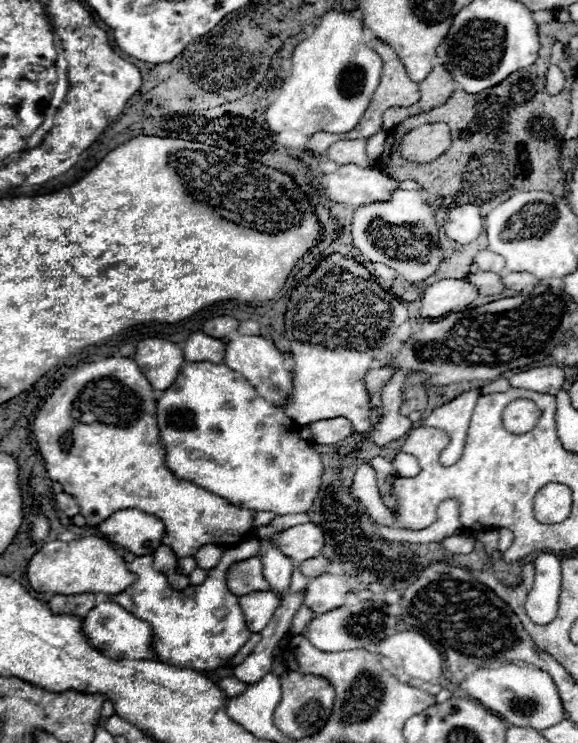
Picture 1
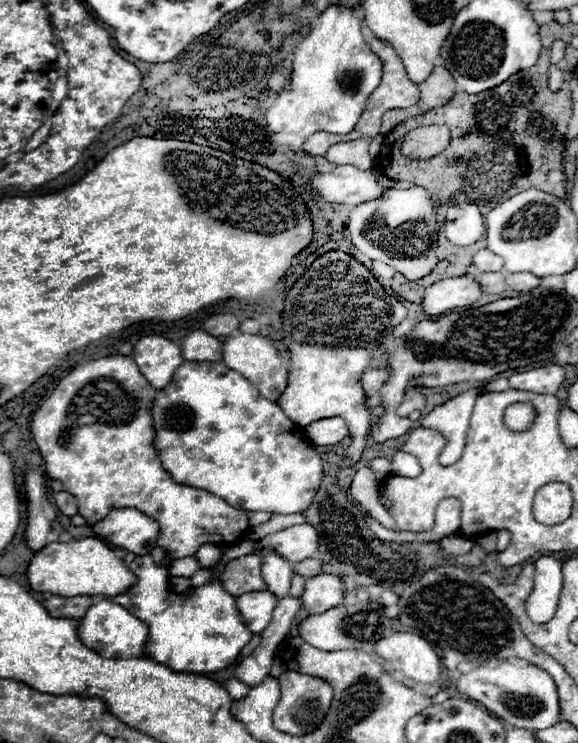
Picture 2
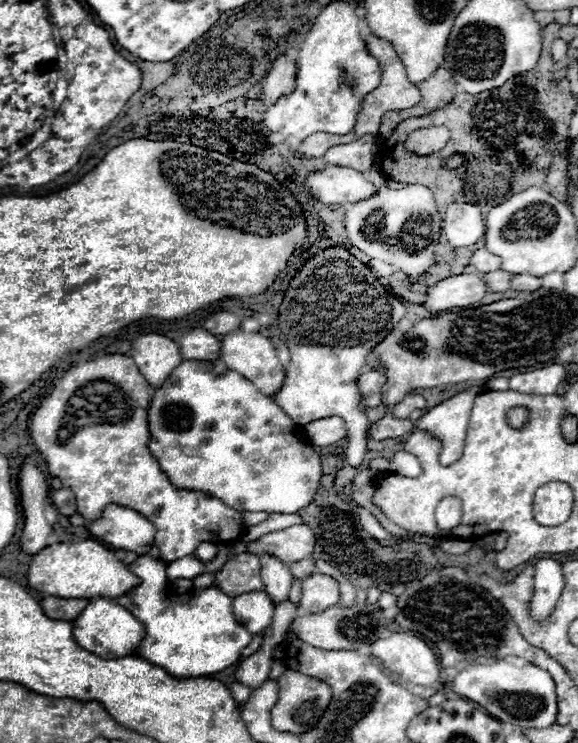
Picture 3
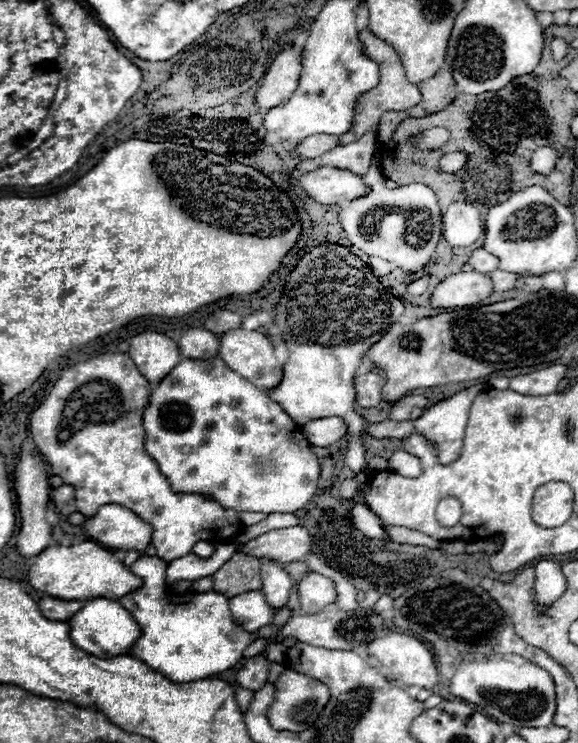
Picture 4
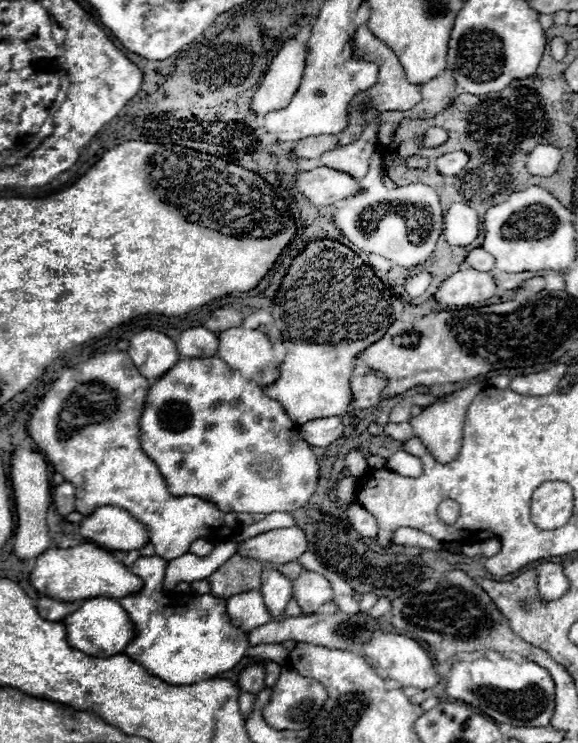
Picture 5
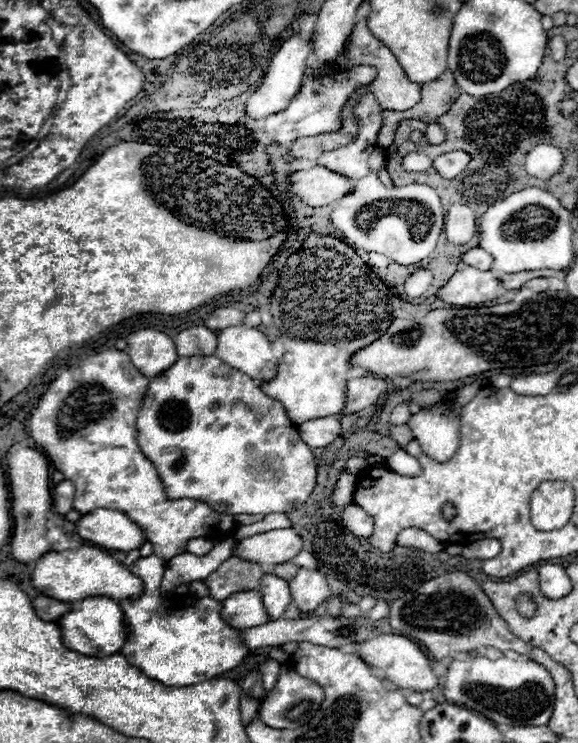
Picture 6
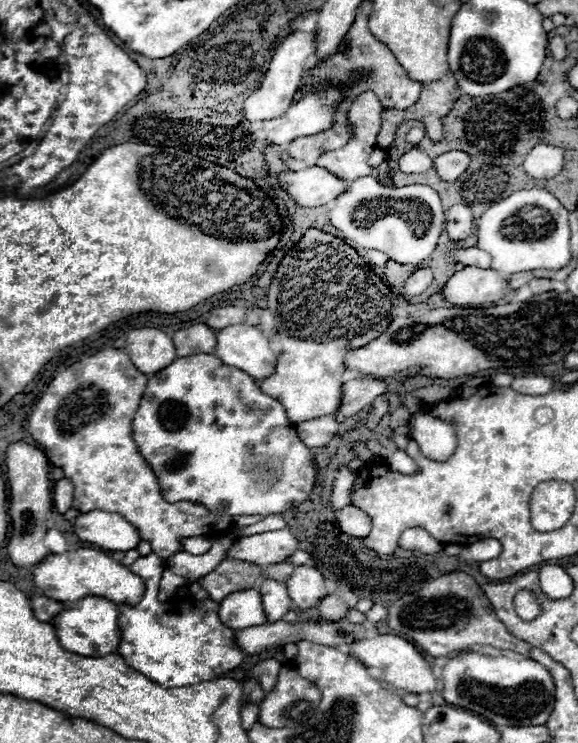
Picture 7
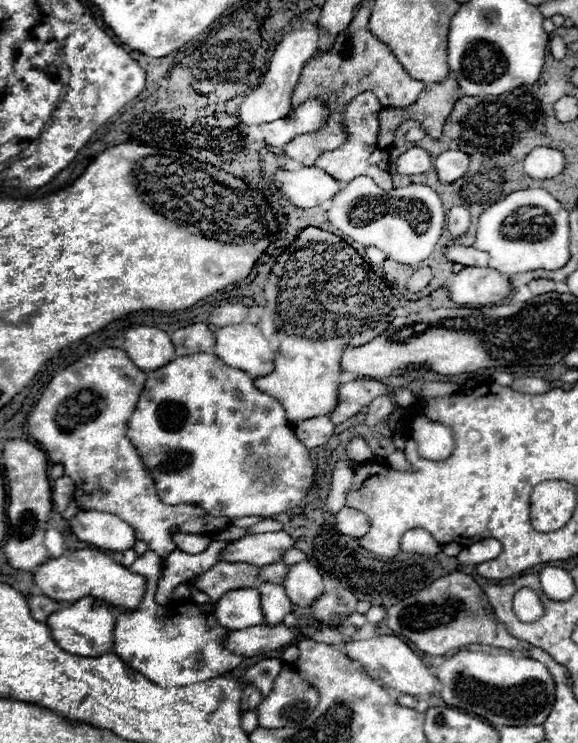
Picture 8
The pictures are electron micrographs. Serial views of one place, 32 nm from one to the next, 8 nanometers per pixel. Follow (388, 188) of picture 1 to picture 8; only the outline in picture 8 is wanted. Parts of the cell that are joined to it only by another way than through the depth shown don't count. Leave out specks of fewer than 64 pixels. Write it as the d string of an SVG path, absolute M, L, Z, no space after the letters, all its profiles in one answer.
M308 166L302 170L278 170L276 186L284 192L284 196L298 208L312 208L328 202L342 190L342 182L328 176L324 170L316 166Z

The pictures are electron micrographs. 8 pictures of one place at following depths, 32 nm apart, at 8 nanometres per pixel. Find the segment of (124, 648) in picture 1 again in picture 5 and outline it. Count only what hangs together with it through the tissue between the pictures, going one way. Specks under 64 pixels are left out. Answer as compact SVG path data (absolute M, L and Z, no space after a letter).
M108 598L86 600L74 614L64 618L64 624L66 624L68 642L76 650L82 650L82 652L86 652L90 656L96 656L96 658L110 658L114 654L122 654L124 648L136 636L136 628L130 622L126 610L118 602L108 600Z

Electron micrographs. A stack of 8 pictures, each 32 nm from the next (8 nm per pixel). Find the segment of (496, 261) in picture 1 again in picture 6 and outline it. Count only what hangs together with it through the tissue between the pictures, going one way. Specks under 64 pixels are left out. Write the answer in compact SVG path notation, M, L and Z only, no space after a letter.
M472 248L466 254L462 254L462 262L468 266L474 266L474 268L480 268L480 270L492 270L494 258L488 252L484 252L482 248Z

